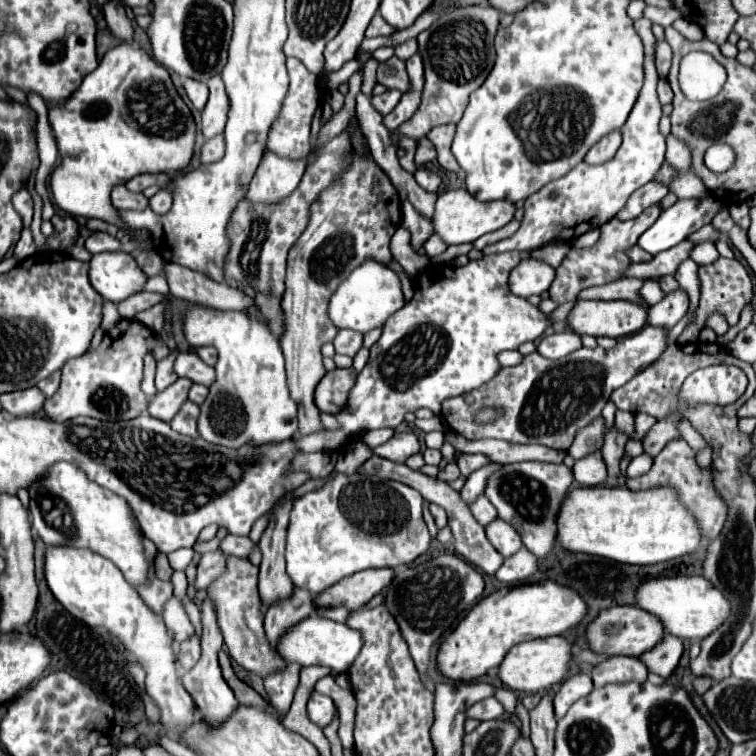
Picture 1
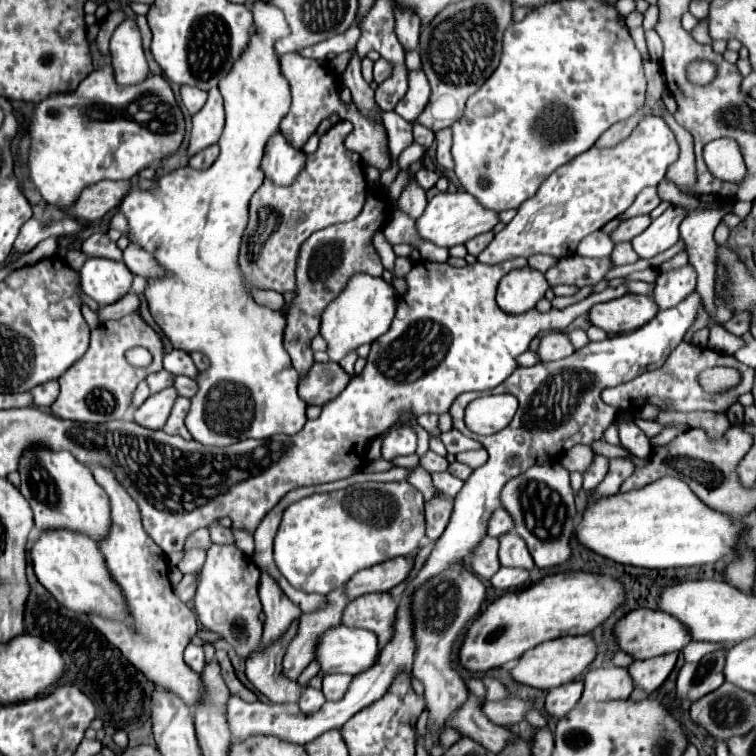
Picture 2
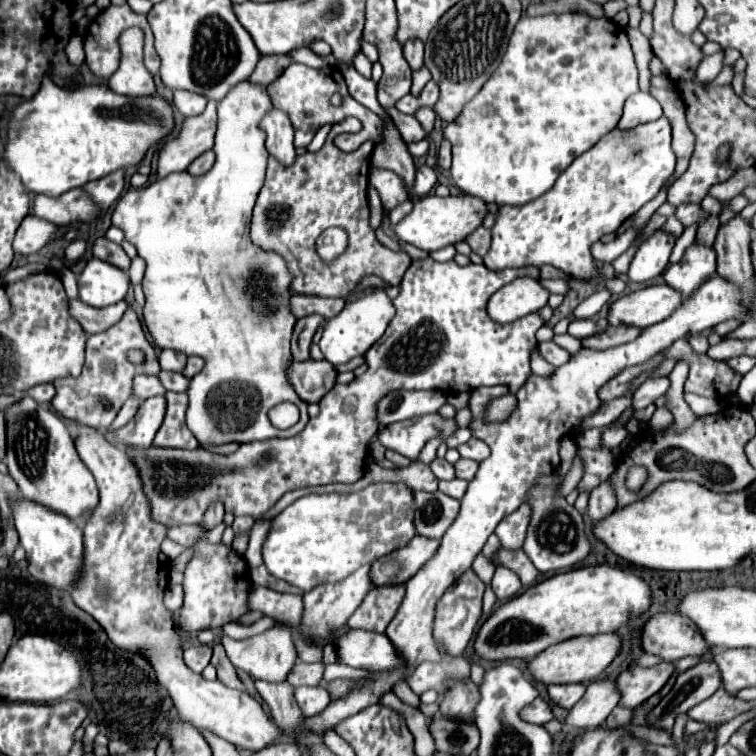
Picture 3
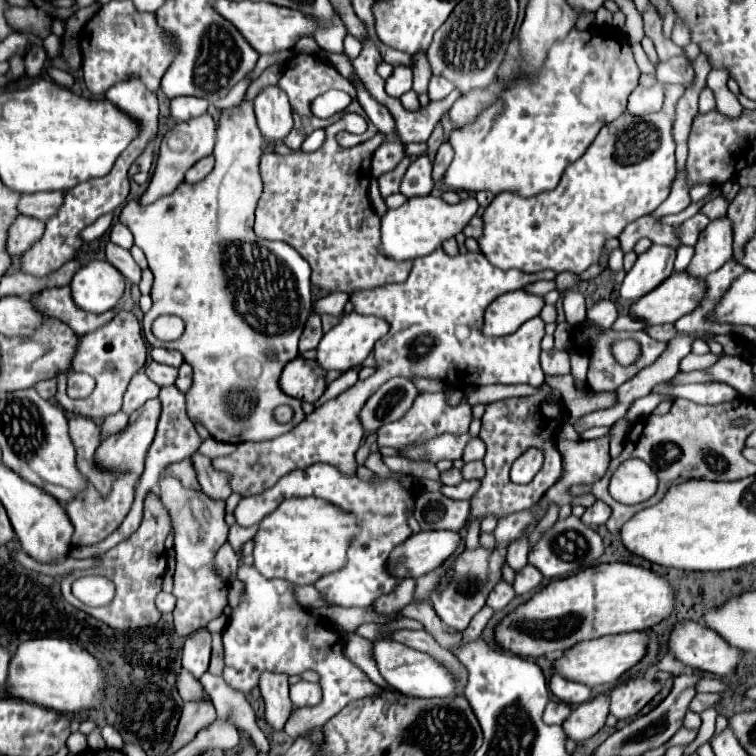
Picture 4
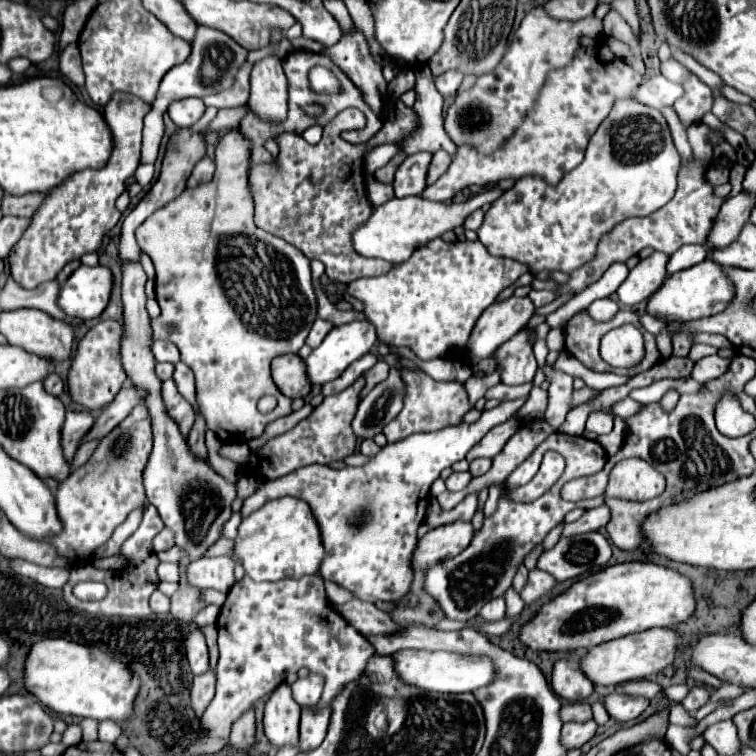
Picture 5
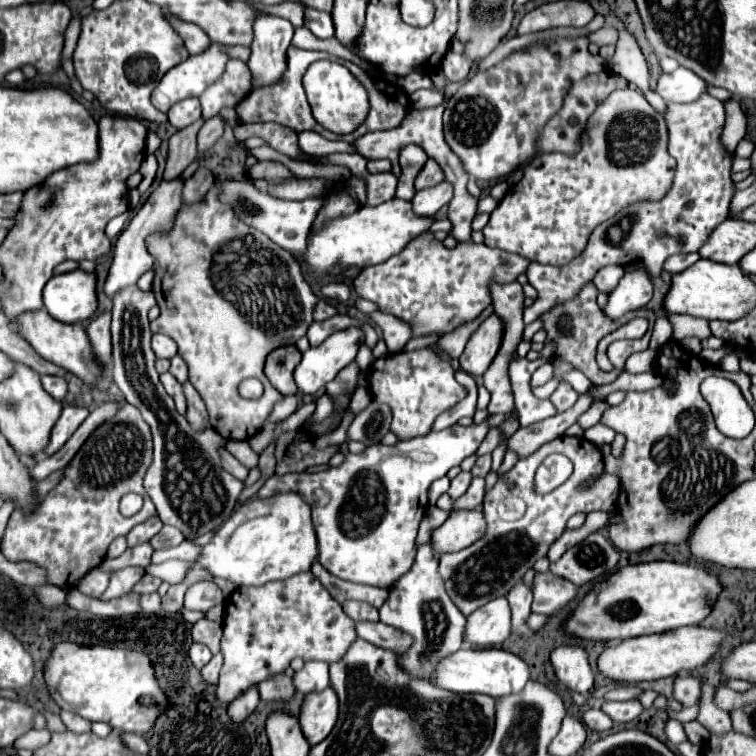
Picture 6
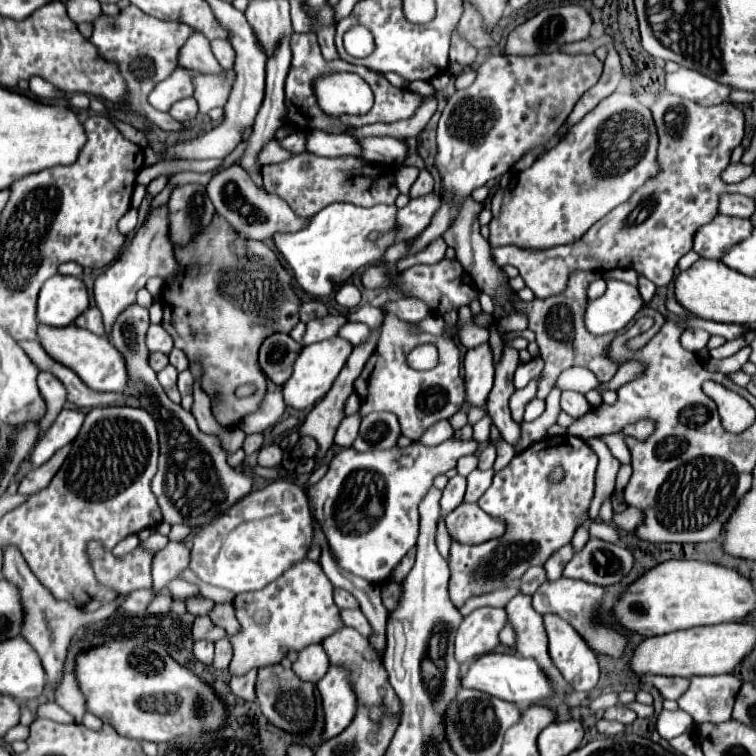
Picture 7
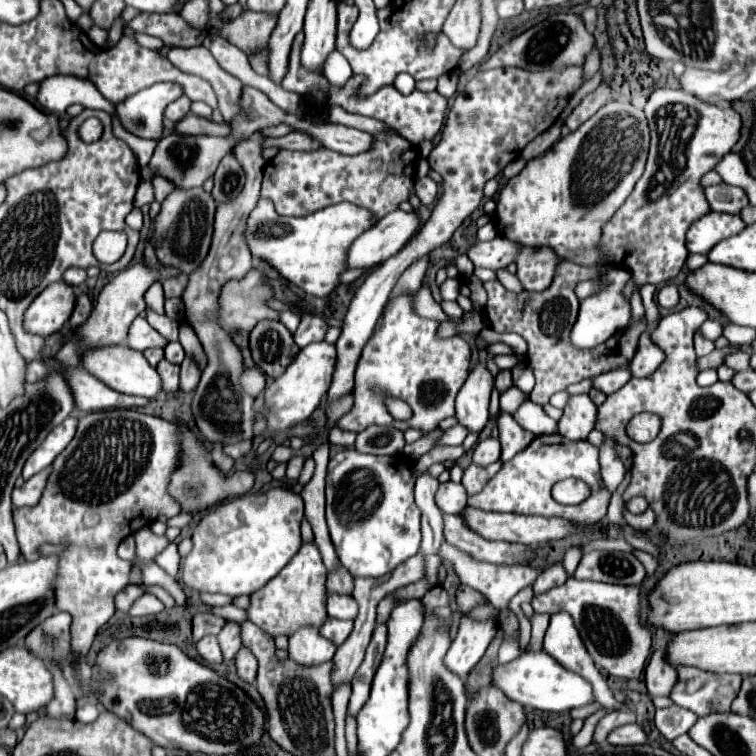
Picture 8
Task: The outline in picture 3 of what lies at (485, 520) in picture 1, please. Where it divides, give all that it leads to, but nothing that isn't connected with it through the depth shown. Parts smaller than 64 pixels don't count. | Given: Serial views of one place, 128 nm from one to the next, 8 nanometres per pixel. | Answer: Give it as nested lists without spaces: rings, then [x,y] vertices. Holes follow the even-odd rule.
[[[522,504],[518,510],[514,510],[510,516],[506,516],[498,528],[496,528],[496,536],[500,538],[500,544],[504,548],[520,548],[524,542],[524,532],[528,528],[528,514],[530,508],[526,504]]]

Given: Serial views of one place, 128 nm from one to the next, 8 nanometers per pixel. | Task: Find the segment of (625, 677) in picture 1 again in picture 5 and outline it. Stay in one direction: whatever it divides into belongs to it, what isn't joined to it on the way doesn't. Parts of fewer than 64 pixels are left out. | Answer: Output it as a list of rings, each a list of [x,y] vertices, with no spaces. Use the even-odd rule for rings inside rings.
[[[586,720],[586,722],[566,722],[562,726],[562,744],[566,750],[572,748],[580,748],[582,744],[586,744],[594,734],[596,734],[598,724],[594,720]]]

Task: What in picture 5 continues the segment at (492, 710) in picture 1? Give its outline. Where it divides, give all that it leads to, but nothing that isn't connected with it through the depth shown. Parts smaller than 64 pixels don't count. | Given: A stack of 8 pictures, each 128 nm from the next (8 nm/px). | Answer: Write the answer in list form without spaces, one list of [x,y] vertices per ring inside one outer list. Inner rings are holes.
[[[574,702],[574,704],[562,704],[560,708],[560,718],[562,722],[582,722],[582,720],[590,720],[592,718],[592,708],[588,702]]]

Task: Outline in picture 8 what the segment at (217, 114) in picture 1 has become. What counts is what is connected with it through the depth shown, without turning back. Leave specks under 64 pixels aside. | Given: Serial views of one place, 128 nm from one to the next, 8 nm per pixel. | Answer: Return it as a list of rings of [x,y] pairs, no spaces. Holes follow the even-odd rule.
[[[138,262],[138,264],[130,264],[126,270],[118,272],[98,294],[96,298],[96,306],[92,316],[88,318],[88,322],[80,328],[80,334],[84,336],[86,346],[106,346],[106,344],[124,344],[126,336],[128,336],[128,328],[132,324],[132,320],[138,316],[138,312],[144,312],[146,304],[144,304],[144,294],[146,290],[158,282],[164,280],[168,276],[180,276],[182,272],[174,266],[164,266],[158,270],[152,270],[146,262]]]

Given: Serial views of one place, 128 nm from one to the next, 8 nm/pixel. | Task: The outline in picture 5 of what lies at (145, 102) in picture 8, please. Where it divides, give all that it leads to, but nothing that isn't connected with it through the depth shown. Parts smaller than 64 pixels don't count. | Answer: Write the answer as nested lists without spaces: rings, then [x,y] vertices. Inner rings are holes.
[[[196,24],[196,36],[192,40],[192,52],[188,56],[186,62],[174,66],[172,70],[166,72],[166,76],[160,82],[160,90],[158,96],[152,104],[150,114],[144,118],[144,142],[142,142],[142,156],[140,156],[140,164],[154,164],[156,156],[158,156],[158,146],[164,134],[164,124],[162,124],[162,112],[166,112],[166,108],[182,98],[188,96],[196,96],[196,98],[204,98],[210,94],[218,94],[224,92],[224,88],[230,88],[234,84],[236,72],[240,70],[240,66],[246,62],[248,50],[242,48],[238,42],[234,42],[230,36],[226,36],[224,32],[216,30],[216,28],[208,28],[202,24]]]

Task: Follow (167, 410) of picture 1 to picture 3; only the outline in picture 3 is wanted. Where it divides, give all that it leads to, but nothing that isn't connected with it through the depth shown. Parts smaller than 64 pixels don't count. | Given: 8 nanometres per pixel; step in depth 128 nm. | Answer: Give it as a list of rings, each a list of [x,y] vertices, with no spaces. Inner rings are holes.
[[[154,396],[142,402],[140,410],[136,412],[134,420],[116,430],[108,432],[106,438],[112,444],[128,444],[128,446],[150,446],[162,420],[166,414],[166,398],[164,396]]]

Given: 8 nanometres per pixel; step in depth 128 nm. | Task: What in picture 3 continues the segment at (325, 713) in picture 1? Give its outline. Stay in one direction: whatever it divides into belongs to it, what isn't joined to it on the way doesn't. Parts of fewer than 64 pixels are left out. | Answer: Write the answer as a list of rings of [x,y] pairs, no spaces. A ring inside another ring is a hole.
[[[320,686],[296,688],[296,700],[298,700],[298,706],[304,712],[304,716],[320,714],[330,704],[330,696],[328,696],[326,688],[320,688]]]

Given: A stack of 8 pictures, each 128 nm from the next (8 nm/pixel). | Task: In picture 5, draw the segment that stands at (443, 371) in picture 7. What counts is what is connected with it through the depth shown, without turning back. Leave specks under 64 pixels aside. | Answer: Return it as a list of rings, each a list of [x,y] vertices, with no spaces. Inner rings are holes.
[[[402,370],[402,380],[406,384],[404,408],[382,431],[388,443],[404,440],[406,436],[416,434],[416,432],[432,432],[446,426],[456,426],[462,422],[464,414],[472,408],[464,386],[456,380],[438,382],[424,372],[408,372],[408,370]]]

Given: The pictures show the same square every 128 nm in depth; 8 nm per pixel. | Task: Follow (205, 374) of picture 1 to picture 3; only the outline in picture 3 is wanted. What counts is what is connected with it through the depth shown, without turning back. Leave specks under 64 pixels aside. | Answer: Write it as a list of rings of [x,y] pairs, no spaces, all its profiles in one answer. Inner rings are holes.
[[[162,350],[160,352],[160,366],[162,370],[168,372],[182,372],[186,366],[186,354],[184,352],[174,352],[174,350]]]

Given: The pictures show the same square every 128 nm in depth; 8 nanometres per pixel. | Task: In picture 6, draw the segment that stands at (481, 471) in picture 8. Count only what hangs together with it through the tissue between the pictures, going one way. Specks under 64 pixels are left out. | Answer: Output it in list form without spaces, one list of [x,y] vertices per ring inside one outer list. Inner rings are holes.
[[[474,478],[466,494],[454,500],[454,506],[458,510],[474,510],[482,504],[482,498],[484,498],[484,478]]]

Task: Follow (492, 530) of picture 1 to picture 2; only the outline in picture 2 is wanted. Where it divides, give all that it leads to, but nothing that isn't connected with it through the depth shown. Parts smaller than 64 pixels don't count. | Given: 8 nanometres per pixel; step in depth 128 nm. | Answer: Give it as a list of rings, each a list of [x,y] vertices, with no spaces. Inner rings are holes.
[[[506,532],[500,538],[500,564],[502,566],[520,566],[520,568],[534,568],[534,560],[524,544],[524,540],[520,540],[520,536],[516,536],[516,532]]]

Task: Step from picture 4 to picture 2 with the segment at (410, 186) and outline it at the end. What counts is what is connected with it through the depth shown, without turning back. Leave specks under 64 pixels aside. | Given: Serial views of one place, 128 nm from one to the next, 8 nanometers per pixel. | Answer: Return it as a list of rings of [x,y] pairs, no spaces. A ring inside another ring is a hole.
[[[420,168],[416,174],[414,174],[414,180],[424,188],[424,190],[430,190],[436,182],[438,182],[438,174],[432,172],[432,170],[426,170],[426,168]]]

